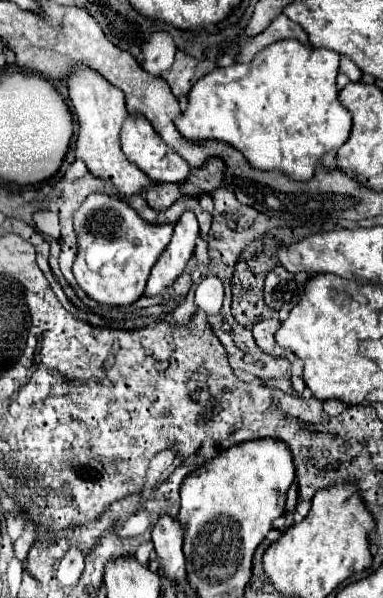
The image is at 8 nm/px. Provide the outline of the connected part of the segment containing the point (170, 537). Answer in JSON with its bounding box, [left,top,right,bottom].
[151,513,185,581]

